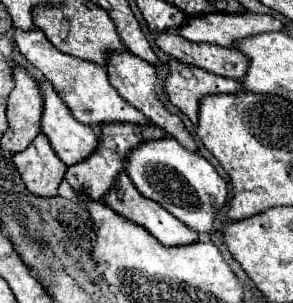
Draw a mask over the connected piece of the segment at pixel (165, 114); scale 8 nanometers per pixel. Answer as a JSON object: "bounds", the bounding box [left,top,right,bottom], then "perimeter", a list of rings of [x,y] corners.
{"bounds":[107,52,197,152],"perimeter":[[[131,52],[111,54],[109,60],[107,60],[107,74],[109,74],[109,80],[111,80],[111,84],[115,86],[115,90],[117,90],[131,106],[135,106],[137,110],[141,110],[141,112],[151,120],[151,124],[163,128],[163,130],[165,130],[169,136],[173,136],[183,148],[187,148],[187,150],[191,150],[191,152],[197,152],[197,144],[195,144],[193,136],[185,130],[181,118],[175,116],[175,114],[171,114],[171,112],[163,106],[163,102],[159,100],[159,96],[157,96],[157,92],[155,92],[157,70],[155,70],[151,64],[147,64],[145,60],[137,58],[137,56],[131,54]]]}

